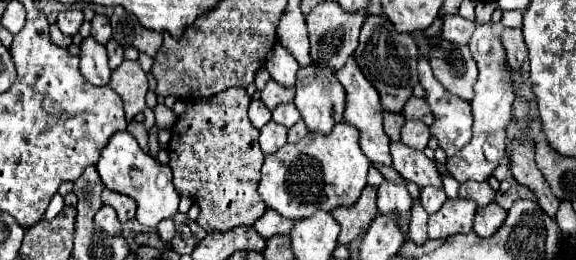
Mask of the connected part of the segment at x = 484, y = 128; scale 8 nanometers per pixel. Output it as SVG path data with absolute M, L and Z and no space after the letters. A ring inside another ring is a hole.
M492 22L478 24L476 32L472 34L468 48L472 58L476 60L480 78L474 86L474 100L472 100L472 116L474 116L474 138L470 144L466 144L456 156L448 158L446 168L458 182L484 182L494 168L504 160L506 156L506 128L512 120L512 102L514 92L510 84L510 74L506 72L506 54L502 48L500 38L496 38L490 30Z

